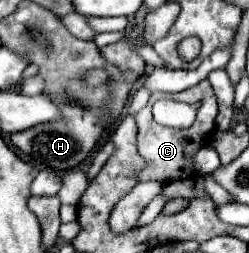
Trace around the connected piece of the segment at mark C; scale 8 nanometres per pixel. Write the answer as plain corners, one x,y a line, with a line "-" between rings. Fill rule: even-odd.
202,80
200,84
182,90
178,94
166,94
166,92
154,92
146,104
146,108
142,108
134,118
136,118
136,126
138,126
138,154
148,162
150,170
140,172
142,180
156,180
160,184
170,184
170,182
178,182
178,180
190,180
194,178
194,156
196,152
206,146
216,130
216,116
218,116
218,102
214,96
214,88
210,88
208,80
-
160,98
170,98
170,100
178,100
178,102
186,102
186,104
196,104
202,102
202,106
198,108
198,116
196,122
192,124
192,128
186,130
172,130
172,128
164,128
160,124
154,122
152,118
152,104

